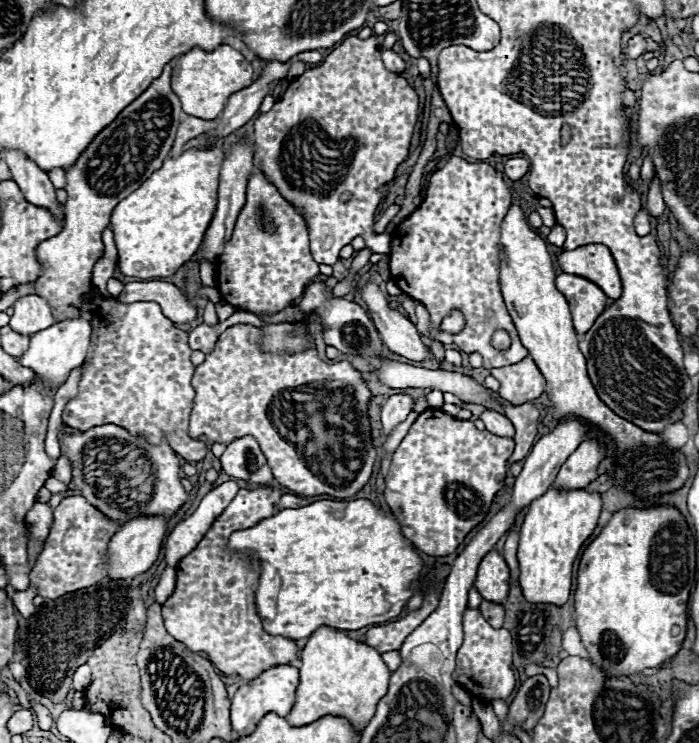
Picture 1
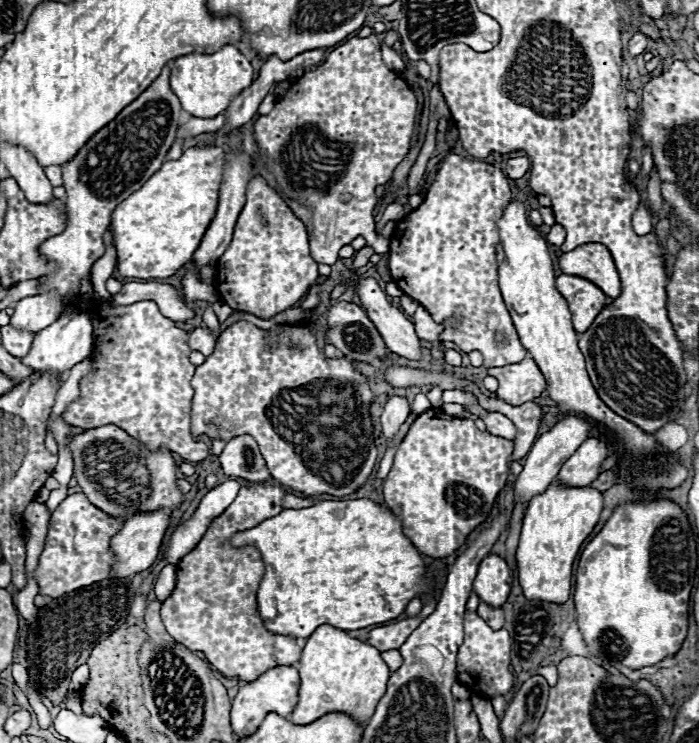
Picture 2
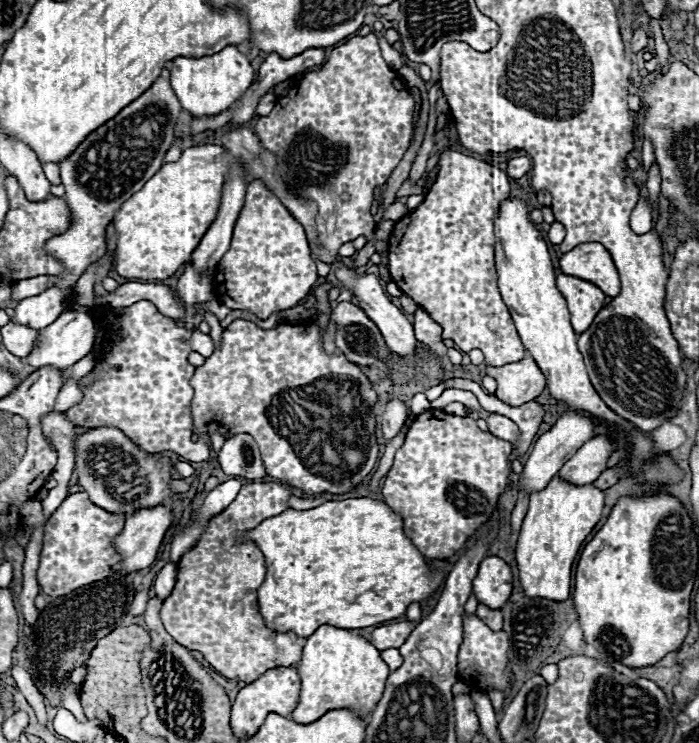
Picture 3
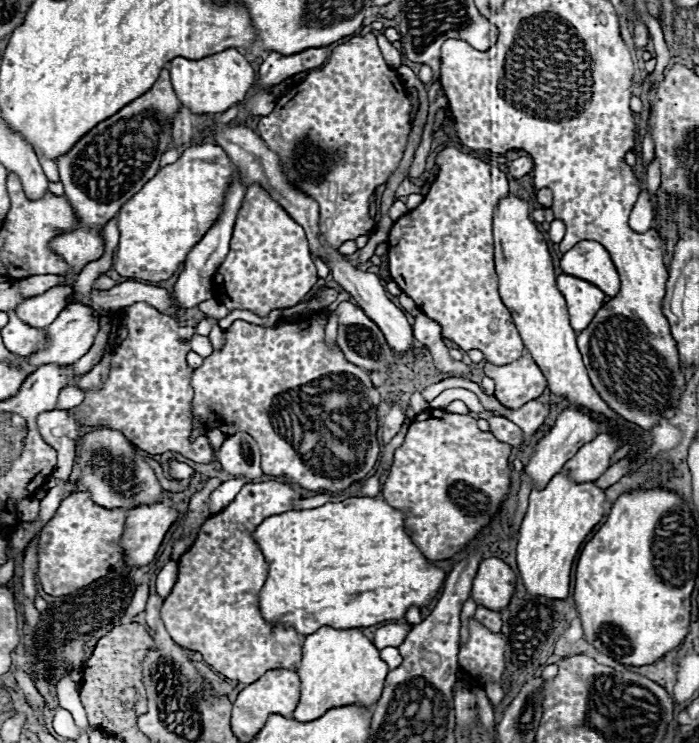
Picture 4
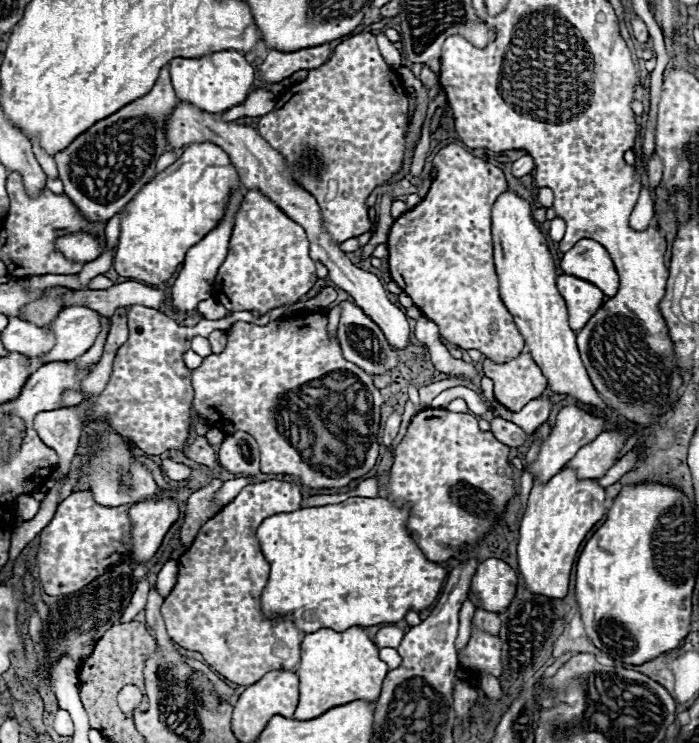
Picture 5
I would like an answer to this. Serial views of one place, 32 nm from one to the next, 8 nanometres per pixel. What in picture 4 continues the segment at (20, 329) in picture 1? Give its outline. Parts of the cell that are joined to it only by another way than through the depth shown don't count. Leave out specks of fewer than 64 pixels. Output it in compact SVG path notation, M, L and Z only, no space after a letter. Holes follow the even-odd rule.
M54 286L54 288L46 290L40 296L26 298L16 308L16 316L24 324L30 324L34 328L46 328L68 306L68 302L66 302L66 296L68 294L72 294L72 288L70 286Z

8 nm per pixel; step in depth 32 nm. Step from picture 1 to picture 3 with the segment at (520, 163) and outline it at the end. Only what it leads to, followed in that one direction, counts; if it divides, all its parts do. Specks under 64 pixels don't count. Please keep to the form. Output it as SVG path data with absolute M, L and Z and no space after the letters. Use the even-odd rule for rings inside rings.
M526 156L512 158L512 160L508 160L508 170L506 172L508 172L510 178L522 178L530 170L530 166L532 166L532 162Z

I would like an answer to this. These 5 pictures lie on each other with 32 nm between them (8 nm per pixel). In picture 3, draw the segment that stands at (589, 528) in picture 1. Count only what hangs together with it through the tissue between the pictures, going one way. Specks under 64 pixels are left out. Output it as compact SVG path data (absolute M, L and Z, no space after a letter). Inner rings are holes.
M554 478L542 492L530 496L530 506L522 522L516 562L520 570L520 584L524 594L530 598L546 598L554 602L564 602L570 596L570 576L574 558L598 524L604 506L604 492L592 484L574 486L562 478Z

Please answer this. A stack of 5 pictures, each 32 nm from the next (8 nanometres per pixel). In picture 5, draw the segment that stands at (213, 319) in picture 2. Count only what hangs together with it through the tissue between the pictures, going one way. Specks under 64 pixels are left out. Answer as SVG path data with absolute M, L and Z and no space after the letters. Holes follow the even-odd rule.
M214 330L214 332L208 336L208 340L210 340L214 352L222 352L222 348L226 346L226 332L224 332L224 330Z

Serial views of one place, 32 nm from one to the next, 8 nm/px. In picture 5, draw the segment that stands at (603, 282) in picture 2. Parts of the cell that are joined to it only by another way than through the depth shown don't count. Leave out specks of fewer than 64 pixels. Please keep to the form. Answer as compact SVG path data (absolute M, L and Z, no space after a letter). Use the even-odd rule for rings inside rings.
M580 240L572 250L564 252L560 260L564 274L582 278L598 286L606 296L618 292L618 274L616 268L602 244L594 240Z

